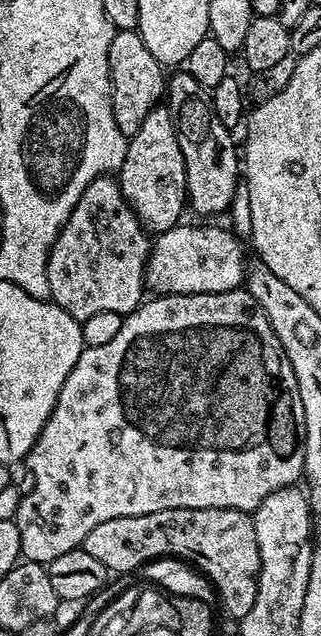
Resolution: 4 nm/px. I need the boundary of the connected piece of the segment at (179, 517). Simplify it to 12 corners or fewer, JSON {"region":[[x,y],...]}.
{"region":[[175,508],[106,520],[83,549],[114,575],[184,560],[234,620],[261,561],[244,510]]}

